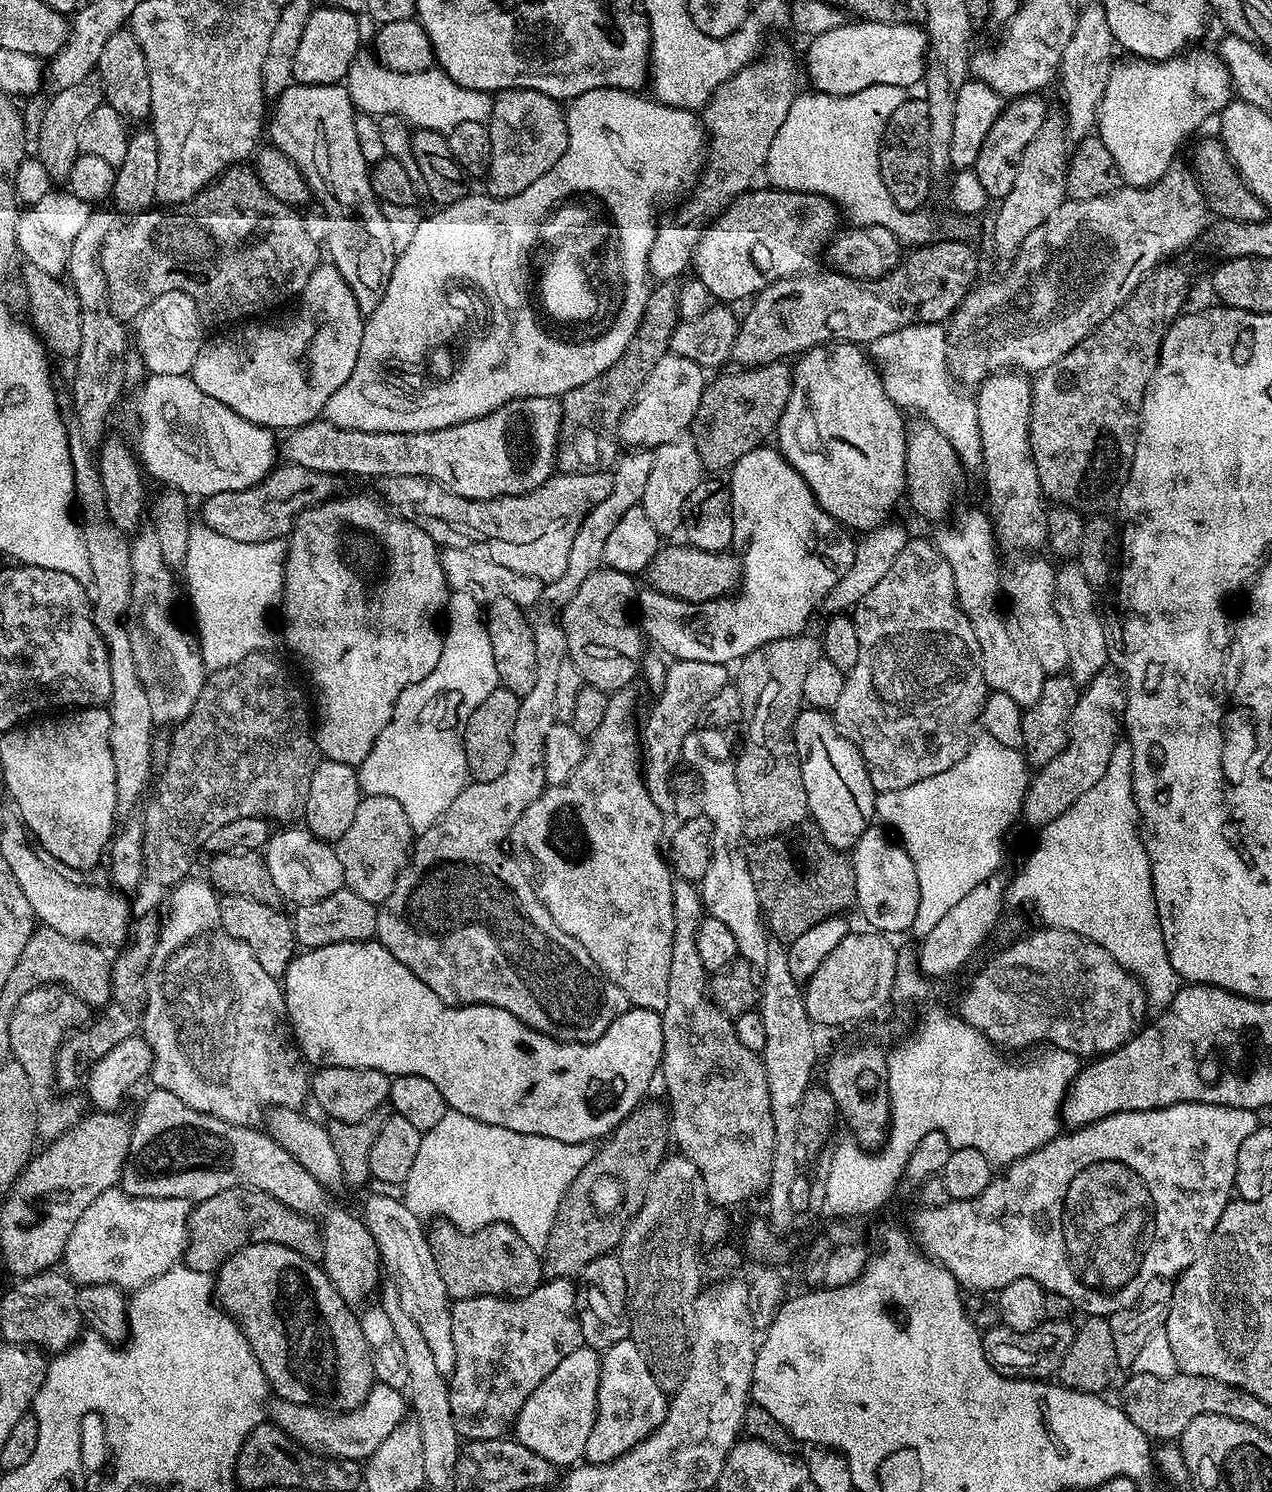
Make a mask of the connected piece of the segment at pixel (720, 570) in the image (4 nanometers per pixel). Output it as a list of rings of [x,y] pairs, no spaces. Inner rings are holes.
[[[687,542],[680,544],[665,543],[660,546],[648,564],[647,587],[653,592],[661,592],[697,606],[719,601],[739,585],[742,575],[739,559],[731,551],[711,552],[698,550]],[[668,544],[668,545],[666,545]]]

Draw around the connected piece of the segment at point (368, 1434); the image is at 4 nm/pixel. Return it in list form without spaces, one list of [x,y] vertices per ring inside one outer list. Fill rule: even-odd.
[[[377,1382],[372,1385],[366,1402],[349,1412],[329,1412],[315,1408],[313,1404],[295,1404],[276,1398],[270,1404],[270,1420],[287,1436],[294,1438],[297,1444],[312,1452],[364,1462],[374,1454],[374,1450],[378,1450],[378,1446],[382,1446],[382,1442],[386,1442],[386,1438],[390,1438],[396,1428],[405,1423],[404,1408],[406,1412],[406,1396],[403,1391]]]

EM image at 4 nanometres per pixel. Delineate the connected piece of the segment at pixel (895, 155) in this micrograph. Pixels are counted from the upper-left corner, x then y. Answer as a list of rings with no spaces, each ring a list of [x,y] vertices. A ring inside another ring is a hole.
[[[906,98],[894,114],[890,114],[890,122],[886,122],[886,130],[880,136],[880,173],[882,182],[886,182],[886,190],[890,190],[890,198],[902,210],[907,212],[921,211],[928,200],[928,191],[932,188],[934,177],[930,166],[930,110],[924,98],[912,100]]]

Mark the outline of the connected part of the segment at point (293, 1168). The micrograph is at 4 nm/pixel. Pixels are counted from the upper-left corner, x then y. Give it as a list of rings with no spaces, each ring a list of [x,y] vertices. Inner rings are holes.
[[[153,1087],[151,1091],[145,1094],[144,1101],[140,1104],[140,1113],[132,1120],[130,1150],[119,1183],[119,1187],[124,1189],[127,1196],[163,1200],[182,1198],[189,1202],[199,1202],[206,1198],[214,1198],[214,1194],[222,1194],[222,1190],[231,1188],[253,1188],[265,1192],[290,1206],[290,1210],[319,1224],[324,1239],[322,1267],[344,1300],[349,1302],[364,1300],[371,1292],[373,1295],[379,1289],[382,1283],[382,1261],[378,1246],[374,1242],[374,1234],[370,1234],[370,1230],[357,1213],[355,1216],[354,1213],[347,1212],[342,1205],[335,1204],[332,1201],[335,1199],[328,1189],[321,1186],[318,1178],[314,1178],[314,1174],[309,1174],[306,1166],[302,1166],[302,1162],[286,1154],[286,1150],[278,1146],[278,1142],[271,1134],[256,1126],[231,1124],[222,1118],[190,1110],[190,1106],[186,1106],[182,1098],[170,1094],[170,1090]]]

